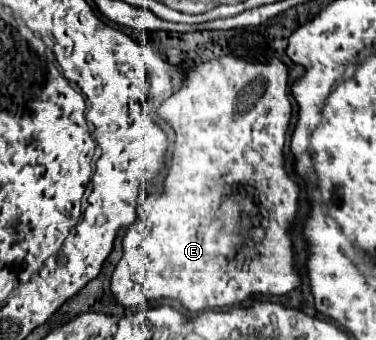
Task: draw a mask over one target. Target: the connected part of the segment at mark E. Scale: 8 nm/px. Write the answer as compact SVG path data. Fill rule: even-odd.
M237 57L213 59L187 73L183 87L175 95L171 95L171 101L165 101L159 107L159 113L171 121L177 133L175 151L177 161L183 163L181 169L191 171L189 175L193 175L195 171L195 177L191 181L165 181L163 193L157 197L149 215L129 225L123 239L123 257L115 265L111 277L111 291L117 303L121 303L123 307L145 309L151 301L179 299L181 305L189 311L205 311L237 305L249 295L283 295L285 291L295 289L299 285L299 279L295 277L293 269L291 241L287 229L289 221L297 213L297 185L287 177L283 169L283 143L291 117L291 103L287 99L287 67L277 59L271 59L265 65L249 63ZM241 185L259 195L259 219L251 223L251 229L265 229L263 241L251 239L251 247L255 247L255 259L251 259L251 263L247 263L247 259L235 259L235 255L229 255L231 247L243 245L225 245L227 241L221 235L219 223L219 217L223 215L223 195L229 195L231 189L237 189Z

